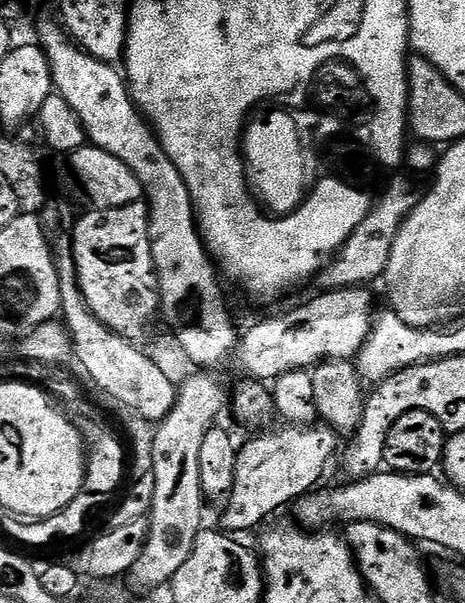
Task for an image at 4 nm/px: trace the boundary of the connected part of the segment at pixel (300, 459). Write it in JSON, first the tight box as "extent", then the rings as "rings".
{"extent":[224,423,338,535],"rings":[[[323,423],[284,428],[264,433],[239,446],[232,489],[226,498],[228,506],[224,509],[225,530],[240,535],[243,529],[263,526],[271,513],[278,512],[283,505],[291,506],[323,482],[320,480],[328,469],[328,460],[338,453],[338,434]]]}

